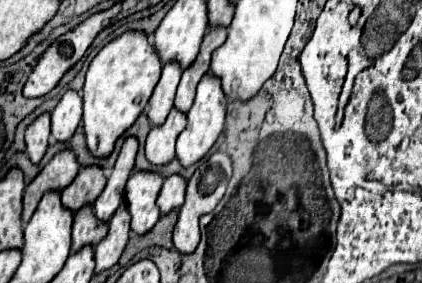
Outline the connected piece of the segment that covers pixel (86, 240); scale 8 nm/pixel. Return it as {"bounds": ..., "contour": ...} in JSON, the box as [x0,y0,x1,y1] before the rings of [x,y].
{"bounds":[72,206,108,254],"contour":[[[92,206],[90,208],[82,208],[82,212],[78,212],[78,216],[74,216],[74,224],[72,224],[72,254],[82,250],[84,246],[96,246],[98,242],[102,242],[108,234],[108,226],[106,224],[98,224],[98,220],[94,220],[92,214]]]}

